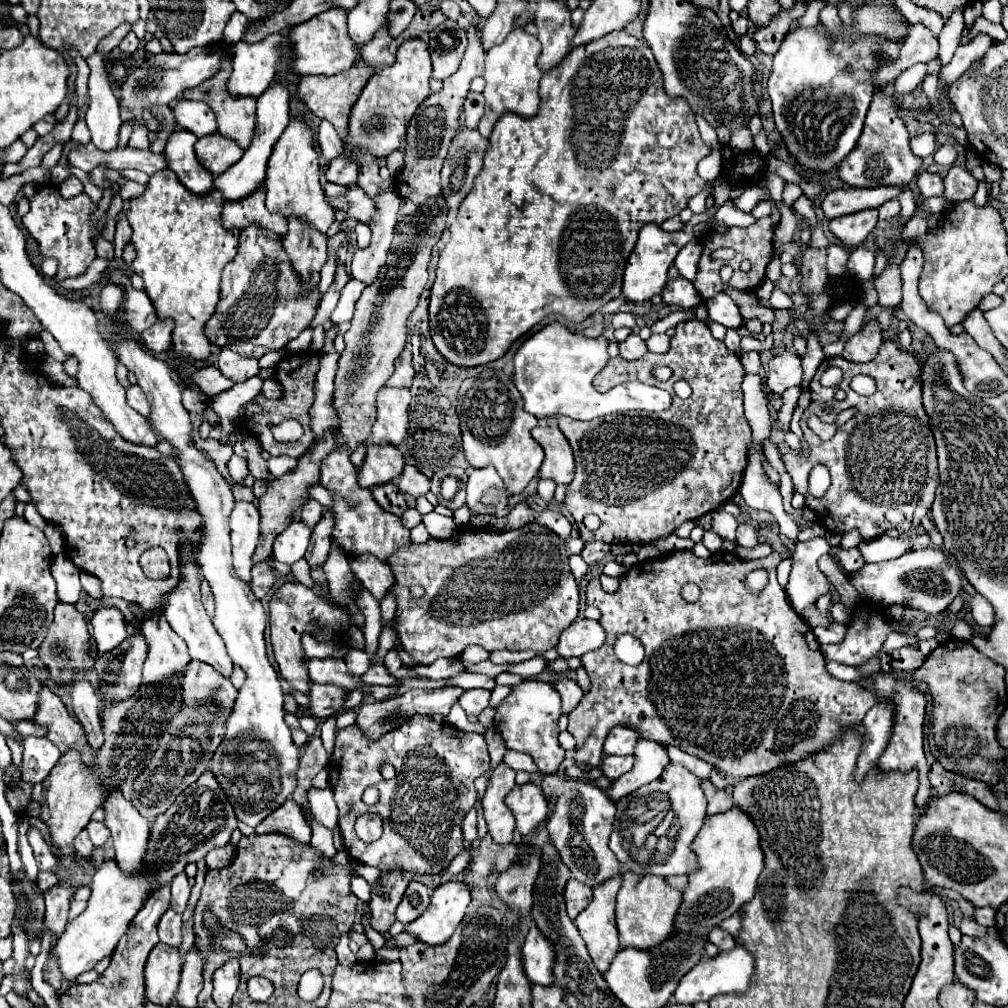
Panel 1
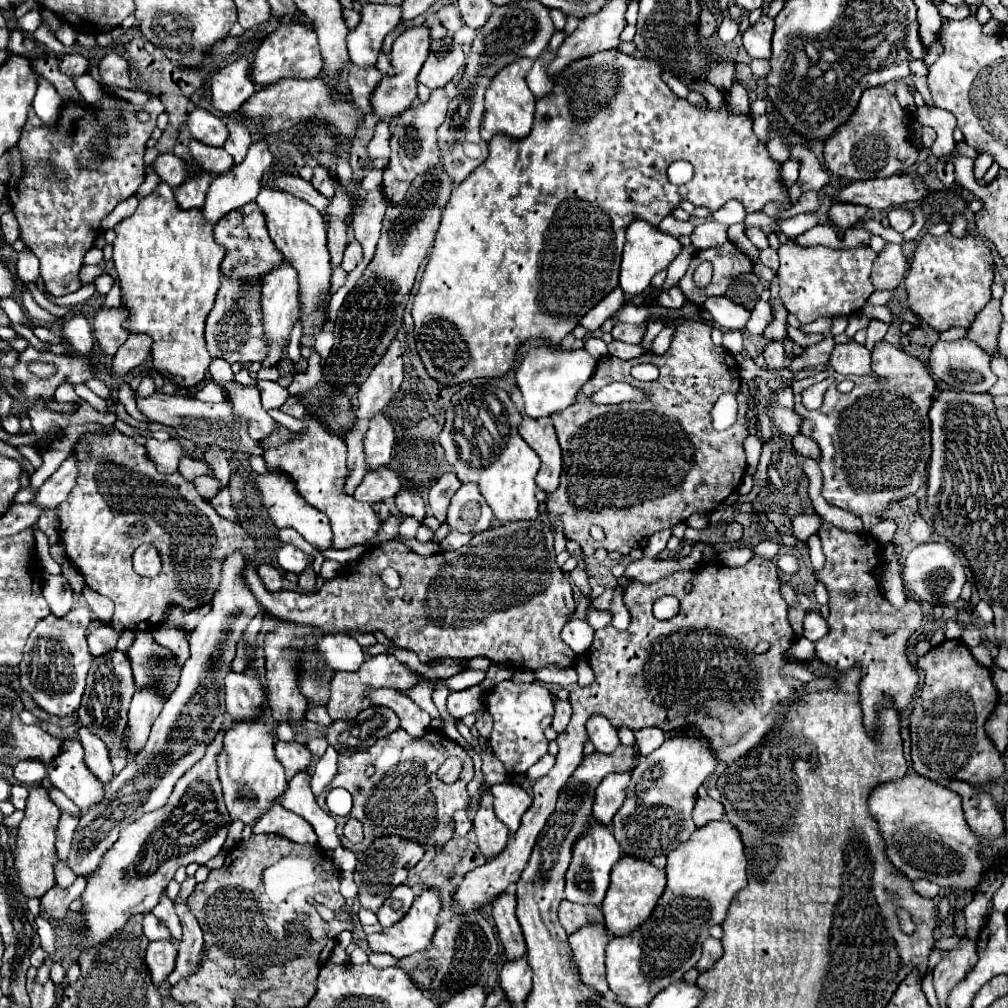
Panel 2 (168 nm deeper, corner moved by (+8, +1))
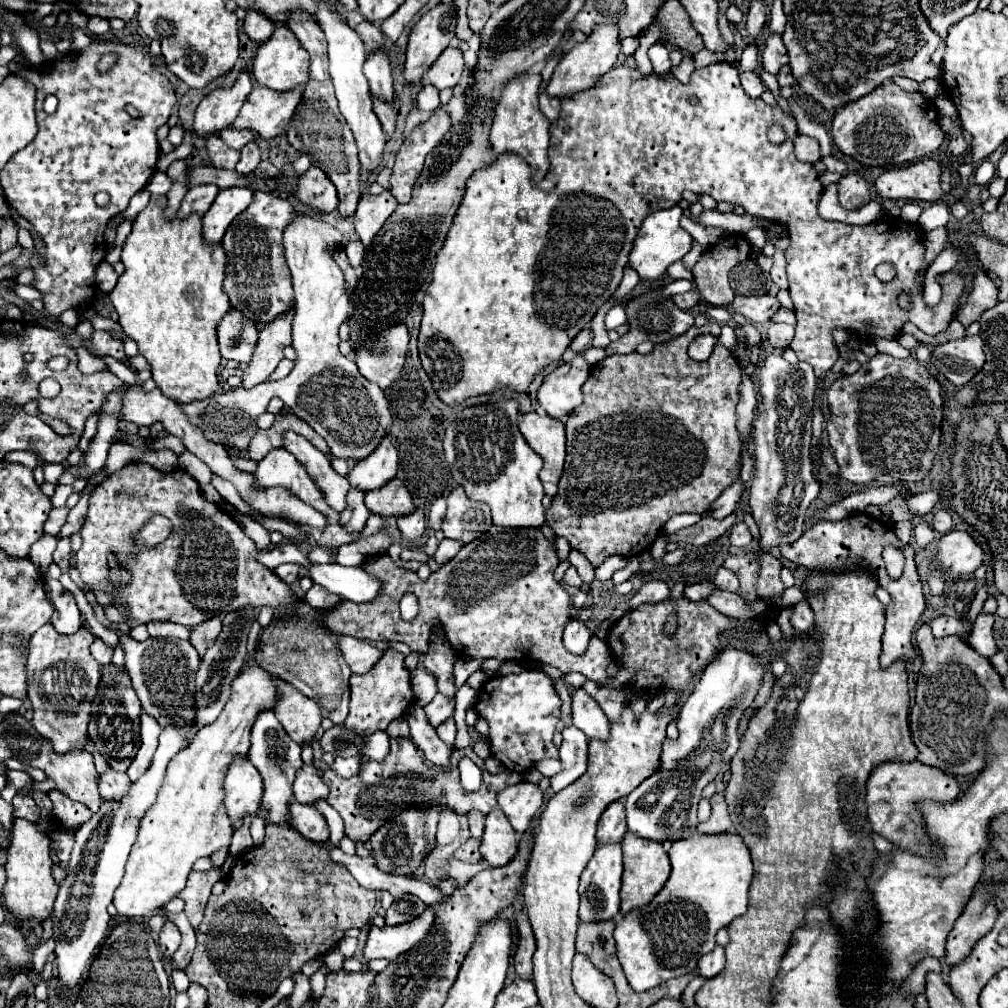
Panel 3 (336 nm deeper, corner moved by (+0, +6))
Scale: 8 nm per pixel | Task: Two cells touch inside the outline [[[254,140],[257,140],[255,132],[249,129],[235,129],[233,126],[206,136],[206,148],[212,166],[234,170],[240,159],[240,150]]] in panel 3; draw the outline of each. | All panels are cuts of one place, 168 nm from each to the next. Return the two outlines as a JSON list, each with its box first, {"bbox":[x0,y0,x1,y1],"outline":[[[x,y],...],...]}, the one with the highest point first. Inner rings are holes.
[{"bbox":[217,126,257,150],"outline":[[[233,126],[220,129],[217,137],[221,138],[230,149],[241,150],[245,144],[257,140],[255,132],[249,129],[235,129]]]},{"bbox":[206,134,240,170],"outline":[[[217,134],[206,136],[207,153],[212,166],[220,169],[234,170],[240,159],[240,150],[230,149],[229,146],[217,137]]]}]

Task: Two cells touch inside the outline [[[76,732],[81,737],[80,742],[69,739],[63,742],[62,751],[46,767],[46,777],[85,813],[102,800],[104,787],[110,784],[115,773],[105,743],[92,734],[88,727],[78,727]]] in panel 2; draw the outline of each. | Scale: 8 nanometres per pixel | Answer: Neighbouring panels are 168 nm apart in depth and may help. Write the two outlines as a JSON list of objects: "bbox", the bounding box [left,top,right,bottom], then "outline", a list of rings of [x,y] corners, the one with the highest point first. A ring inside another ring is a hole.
[{"bbox":[76,727,115,787],"outline":[[[78,727],[76,732],[81,737],[80,744],[84,751],[84,762],[87,769],[105,787],[105,785],[110,784],[115,775],[105,743],[95,734],[92,734],[88,727]]]},{"bbox":[46,741,104,813],"outline":[[[79,741],[63,742],[62,751],[46,767],[46,777],[83,813],[104,797],[104,786],[87,769]]]}]

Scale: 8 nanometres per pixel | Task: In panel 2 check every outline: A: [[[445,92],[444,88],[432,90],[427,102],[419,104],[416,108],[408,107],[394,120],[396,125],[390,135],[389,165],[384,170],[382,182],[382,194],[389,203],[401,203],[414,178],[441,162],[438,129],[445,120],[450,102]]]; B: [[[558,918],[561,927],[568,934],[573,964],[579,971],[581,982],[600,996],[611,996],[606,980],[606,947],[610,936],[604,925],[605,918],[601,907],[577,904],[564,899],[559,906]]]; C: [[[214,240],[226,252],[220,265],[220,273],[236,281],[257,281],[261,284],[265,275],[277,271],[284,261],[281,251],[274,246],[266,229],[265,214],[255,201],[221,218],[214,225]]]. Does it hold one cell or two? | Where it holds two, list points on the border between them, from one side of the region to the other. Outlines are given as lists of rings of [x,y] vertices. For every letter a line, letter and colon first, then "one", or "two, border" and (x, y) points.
A: one
B: two, border (603, 925), (589, 924), (578, 928), (568, 935)
C: one

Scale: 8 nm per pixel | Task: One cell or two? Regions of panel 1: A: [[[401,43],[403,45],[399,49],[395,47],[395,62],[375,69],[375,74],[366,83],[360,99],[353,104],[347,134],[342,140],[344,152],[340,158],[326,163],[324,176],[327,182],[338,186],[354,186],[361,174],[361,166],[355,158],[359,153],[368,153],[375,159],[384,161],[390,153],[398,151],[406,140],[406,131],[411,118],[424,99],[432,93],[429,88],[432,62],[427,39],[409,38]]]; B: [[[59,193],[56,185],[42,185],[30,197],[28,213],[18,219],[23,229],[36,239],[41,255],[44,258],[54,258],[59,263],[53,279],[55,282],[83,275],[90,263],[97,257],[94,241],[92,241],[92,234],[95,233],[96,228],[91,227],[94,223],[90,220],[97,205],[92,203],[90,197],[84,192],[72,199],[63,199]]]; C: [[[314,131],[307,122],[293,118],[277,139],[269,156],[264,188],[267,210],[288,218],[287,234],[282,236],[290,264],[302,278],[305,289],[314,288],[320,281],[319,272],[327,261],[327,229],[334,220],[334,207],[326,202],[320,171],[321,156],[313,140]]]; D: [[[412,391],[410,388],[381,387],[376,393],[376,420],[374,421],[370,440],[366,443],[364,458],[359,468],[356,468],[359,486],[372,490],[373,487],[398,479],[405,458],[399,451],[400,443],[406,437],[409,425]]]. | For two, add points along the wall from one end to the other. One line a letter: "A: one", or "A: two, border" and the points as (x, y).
A: one
B: one
C: two, border (289, 219), (291, 217), (300, 217), (315, 229), (324, 233)
D: two, border (369, 442), (378, 444), (380, 442), (390, 442), (398, 447)

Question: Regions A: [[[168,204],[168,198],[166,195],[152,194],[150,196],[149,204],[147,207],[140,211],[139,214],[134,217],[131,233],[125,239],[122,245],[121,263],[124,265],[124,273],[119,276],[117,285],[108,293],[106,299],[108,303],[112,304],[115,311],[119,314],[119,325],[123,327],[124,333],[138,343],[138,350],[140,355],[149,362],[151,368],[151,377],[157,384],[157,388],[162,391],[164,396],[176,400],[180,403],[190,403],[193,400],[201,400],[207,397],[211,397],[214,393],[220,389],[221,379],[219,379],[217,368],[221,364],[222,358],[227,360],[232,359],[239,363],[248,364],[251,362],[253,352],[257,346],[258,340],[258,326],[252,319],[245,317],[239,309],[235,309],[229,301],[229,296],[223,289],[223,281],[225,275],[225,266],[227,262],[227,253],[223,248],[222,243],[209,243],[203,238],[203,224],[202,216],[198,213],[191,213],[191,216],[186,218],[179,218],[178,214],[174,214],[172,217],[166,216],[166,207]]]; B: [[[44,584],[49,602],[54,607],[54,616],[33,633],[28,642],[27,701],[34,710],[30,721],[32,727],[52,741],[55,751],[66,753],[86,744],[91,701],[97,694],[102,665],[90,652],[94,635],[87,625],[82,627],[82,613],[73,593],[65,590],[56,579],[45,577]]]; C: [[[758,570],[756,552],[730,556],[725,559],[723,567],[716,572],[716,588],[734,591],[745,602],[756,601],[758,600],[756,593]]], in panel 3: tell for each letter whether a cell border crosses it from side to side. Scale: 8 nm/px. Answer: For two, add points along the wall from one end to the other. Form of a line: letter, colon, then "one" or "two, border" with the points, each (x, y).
A: two, border (232, 306), (218, 320), (216, 327), (219, 354), (222, 357)
B: two, border (50, 622), (58, 632), (64, 634), (75, 632), (81, 627)
C: two, border (723, 567), (729, 568), (737, 576), (739, 584), (736, 591)

